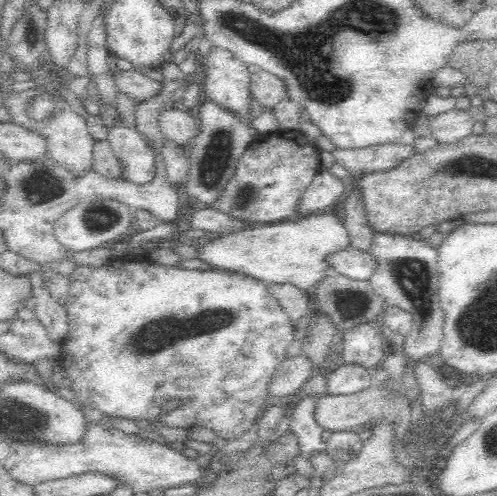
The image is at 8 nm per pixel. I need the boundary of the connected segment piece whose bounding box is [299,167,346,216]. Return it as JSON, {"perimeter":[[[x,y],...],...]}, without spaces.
{"perimeter":[[[323,167],[316,174],[308,192],[304,194],[299,208],[302,216],[337,207],[338,200],[344,196],[344,192],[346,192],[346,182],[338,178],[328,167]]]}

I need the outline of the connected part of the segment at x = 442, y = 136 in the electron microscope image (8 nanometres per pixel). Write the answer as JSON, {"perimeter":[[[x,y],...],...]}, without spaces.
{"perimeter":[[[450,110],[426,120],[431,137],[438,143],[450,143],[470,135],[473,132],[475,118],[468,111]]]}

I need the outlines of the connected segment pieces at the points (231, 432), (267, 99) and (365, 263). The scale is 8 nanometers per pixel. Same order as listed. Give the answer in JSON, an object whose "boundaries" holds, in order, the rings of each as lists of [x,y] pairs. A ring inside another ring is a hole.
{"boundaries":[[[[144,246],[130,248],[130,252],[122,257],[114,257],[108,263],[80,264],[69,275],[69,292],[61,306],[65,307],[69,326],[68,336],[60,345],[57,358],[66,368],[66,376],[72,380],[73,402],[84,409],[98,410],[110,418],[128,418],[128,420],[144,419],[170,428],[188,429],[194,424],[211,428],[217,434],[218,442],[232,441],[248,431],[255,420],[264,411],[265,401],[269,394],[269,384],[280,363],[287,357],[285,349],[294,339],[296,326],[290,324],[288,315],[284,313],[279,300],[268,292],[266,285],[250,275],[226,273],[216,269],[200,270],[200,268],[181,268],[180,266],[163,266],[150,262],[150,254]],[[144,328],[144,340],[138,340],[138,334]],[[173,399],[179,399],[183,405],[172,414],[162,412],[162,406]]],[[[259,70],[251,76],[251,91],[265,109],[289,98],[287,83],[278,74]]],[[[350,245],[336,255],[332,262],[338,273],[345,274],[356,280],[369,280],[378,268],[378,260],[371,249],[360,249]]]]}

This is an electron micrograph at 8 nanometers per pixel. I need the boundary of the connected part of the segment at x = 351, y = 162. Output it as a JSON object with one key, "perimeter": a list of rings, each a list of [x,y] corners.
{"perimeter":[[[398,142],[378,144],[366,150],[338,148],[333,155],[338,165],[344,165],[349,172],[353,171],[360,176],[363,173],[385,173],[388,169],[394,168],[417,153],[416,144],[404,145]]]}

